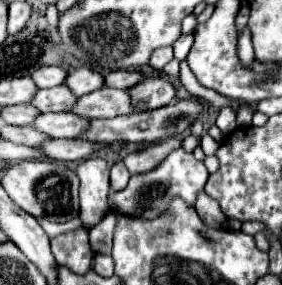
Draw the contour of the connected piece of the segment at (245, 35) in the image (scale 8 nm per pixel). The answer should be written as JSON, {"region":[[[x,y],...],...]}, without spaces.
{"region":[[[248,26],[238,34],[238,56],[242,64],[250,66],[254,60],[254,50],[252,50],[252,40],[250,40],[250,30]]]}

